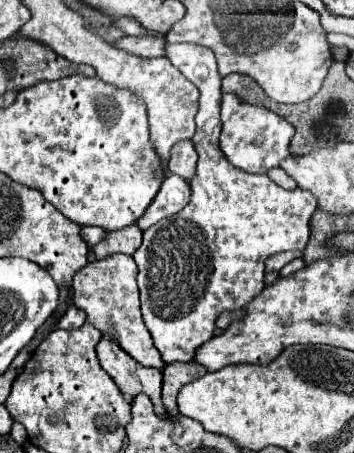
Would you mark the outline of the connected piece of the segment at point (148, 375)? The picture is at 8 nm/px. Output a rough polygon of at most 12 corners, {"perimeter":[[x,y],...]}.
{"perimeter":[[108,337],[96,347],[100,365],[132,401],[144,393],[156,415],[162,371],[140,367]]}

